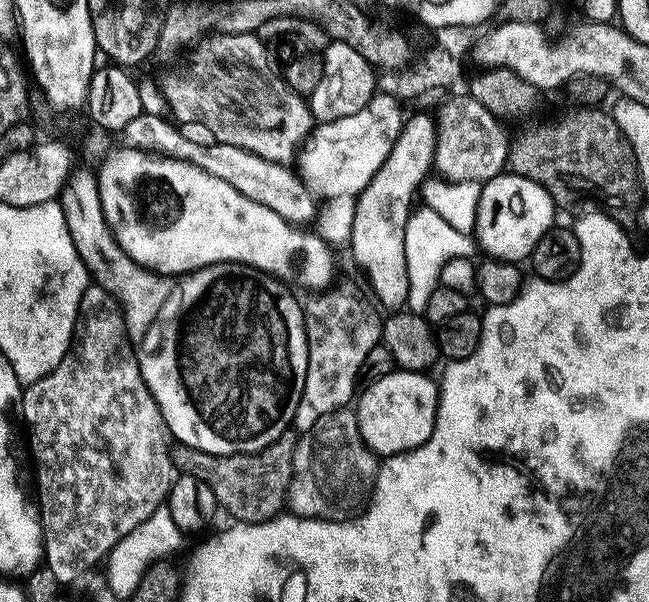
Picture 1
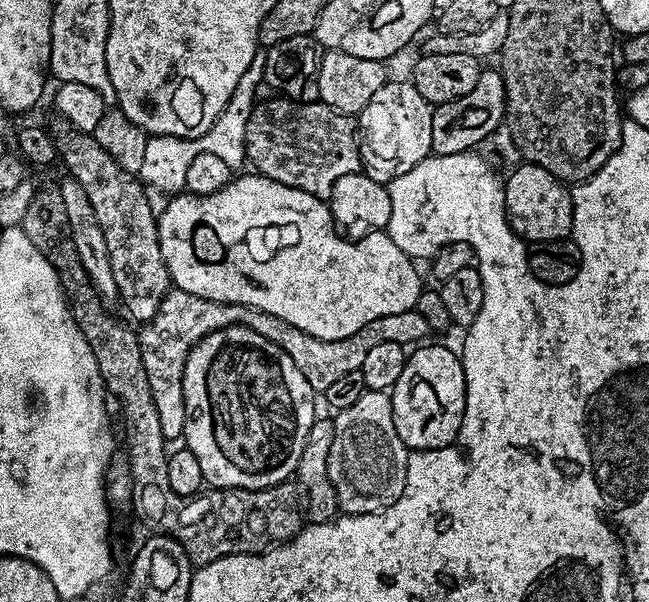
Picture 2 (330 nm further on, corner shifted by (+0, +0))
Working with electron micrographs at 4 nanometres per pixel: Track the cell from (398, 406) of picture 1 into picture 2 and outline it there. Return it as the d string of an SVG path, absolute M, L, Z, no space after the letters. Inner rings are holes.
M425 343L404 361L398 382L390 389L394 430L410 450L444 448L456 441L466 406L466 382L461 357L440 344Z

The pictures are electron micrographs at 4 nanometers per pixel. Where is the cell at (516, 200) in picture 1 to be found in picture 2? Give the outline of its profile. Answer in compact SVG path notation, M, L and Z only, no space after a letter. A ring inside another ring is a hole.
M521 162L511 172L512 177L503 185L504 208L512 231L525 242L565 239L574 228L574 200L569 189L550 170L542 170L537 164Z

